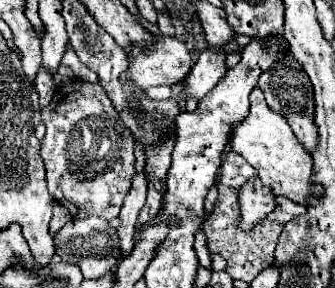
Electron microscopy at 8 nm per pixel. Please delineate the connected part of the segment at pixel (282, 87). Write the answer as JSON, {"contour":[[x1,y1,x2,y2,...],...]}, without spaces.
{"contour":[[287,55,279,63,275,63,271,69,267,69,265,75,259,77,259,89,263,91,267,105,287,119,295,137,311,153,313,145,317,145,317,127,313,125,313,85,307,73,301,69,301,65,293,59,293,55]]}

